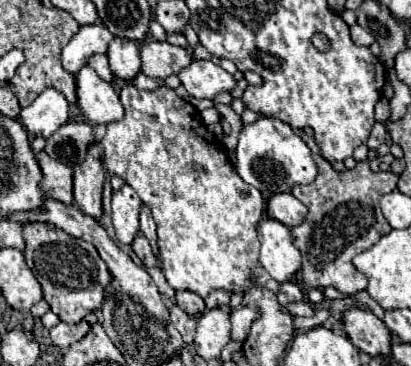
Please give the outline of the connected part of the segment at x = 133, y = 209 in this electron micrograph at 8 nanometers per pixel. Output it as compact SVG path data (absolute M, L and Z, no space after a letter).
M123 184L121 190L113 192L111 208L113 208L113 226L117 240L121 244L131 244L135 234L139 232L141 198L129 184Z

